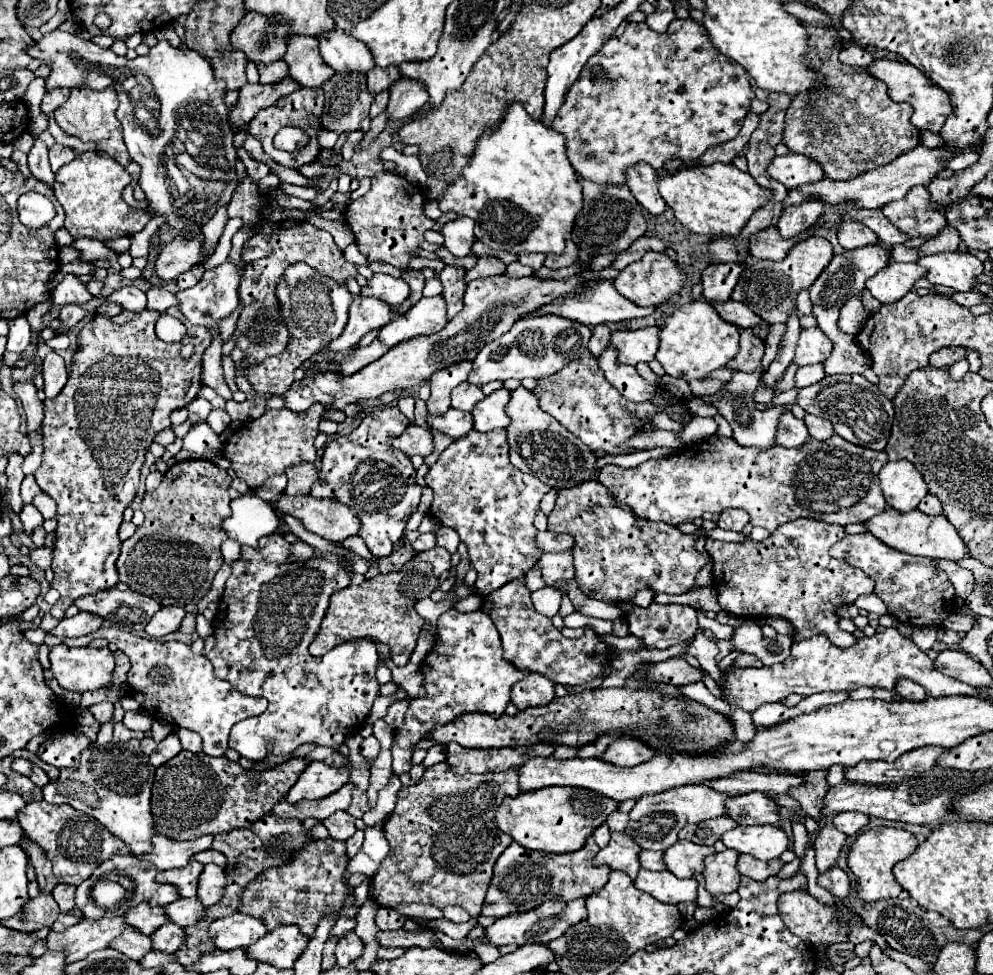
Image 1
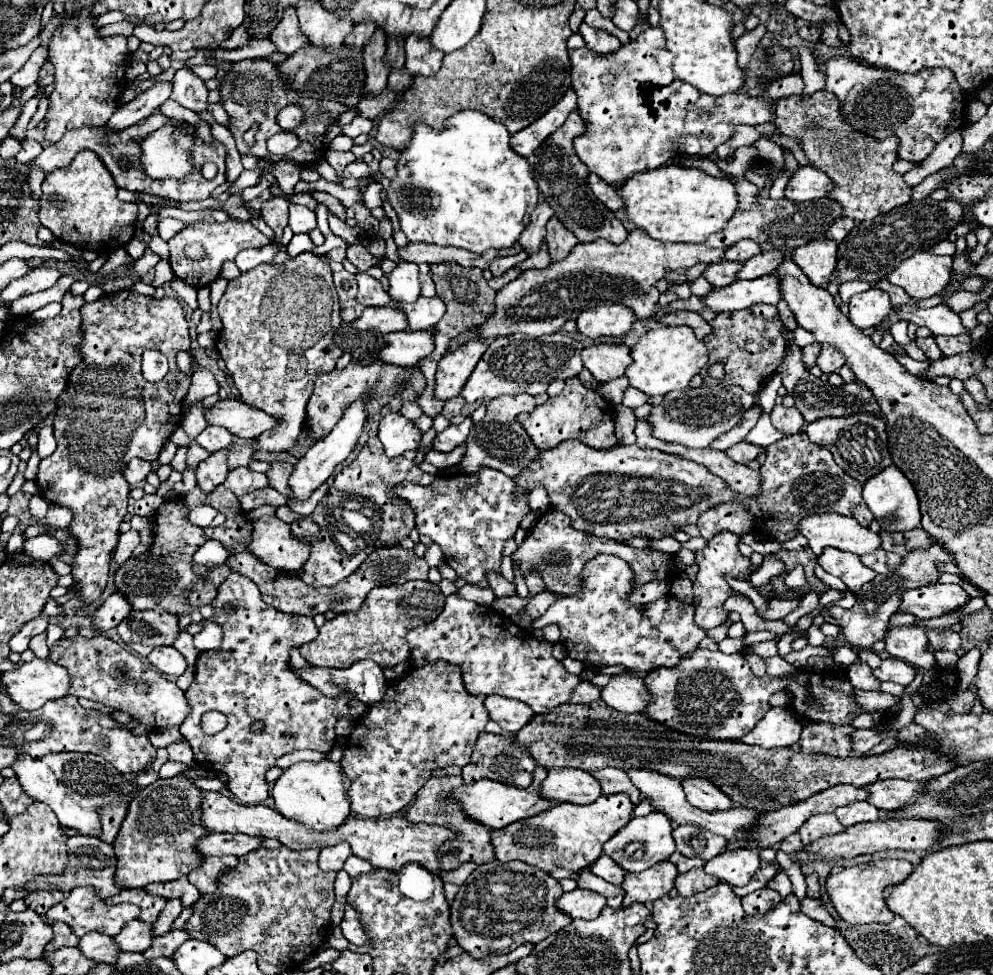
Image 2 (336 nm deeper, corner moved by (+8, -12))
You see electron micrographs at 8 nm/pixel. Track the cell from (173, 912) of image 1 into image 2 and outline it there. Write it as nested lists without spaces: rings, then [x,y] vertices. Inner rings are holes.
[[[128,921],[124,929],[114,937],[116,945],[120,951],[130,951],[130,953],[142,953],[152,945],[152,933],[150,925],[142,921]]]

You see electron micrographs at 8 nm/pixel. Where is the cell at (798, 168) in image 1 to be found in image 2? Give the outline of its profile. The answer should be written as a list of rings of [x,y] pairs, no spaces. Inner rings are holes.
[[[800,167],[786,185],[786,199],[790,201],[812,201],[822,199],[832,191],[832,179],[820,173],[816,167]]]

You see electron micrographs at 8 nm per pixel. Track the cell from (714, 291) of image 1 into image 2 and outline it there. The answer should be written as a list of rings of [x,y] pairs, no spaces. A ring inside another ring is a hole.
[[[780,249],[762,251],[760,255],[756,255],[744,263],[744,267],[738,273],[738,279],[758,279],[764,275],[770,275],[778,269],[778,265],[784,261],[784,257],[786,255]]]

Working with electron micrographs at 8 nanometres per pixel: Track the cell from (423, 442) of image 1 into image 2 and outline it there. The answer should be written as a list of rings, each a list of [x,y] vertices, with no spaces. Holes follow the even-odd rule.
[[[464,443],[464,445],[458,445],[458,447],[456,447],[454,451],[450,451],[450,453],[428,451],[428,453],[426,453],[426,461],[432,463],[436,469],[448,469],[448,467],[458,465],[458,463],[464,459],[464,449],[466,449],[466,443]]]

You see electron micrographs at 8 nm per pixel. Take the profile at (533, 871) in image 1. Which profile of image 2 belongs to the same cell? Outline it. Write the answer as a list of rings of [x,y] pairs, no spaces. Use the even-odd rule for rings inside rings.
[[[520,861],[484,863],[456,893],[450,909],[452,935],[458,945],[476,959],[484,959],[490,953],[510,953],[510,949],[516,949],[522,943],[536,945],[572,923],[568,915],[556,909],[560,895],[560,883],[540,869],[532,869]]]

